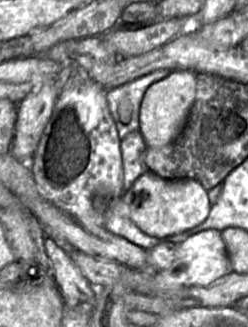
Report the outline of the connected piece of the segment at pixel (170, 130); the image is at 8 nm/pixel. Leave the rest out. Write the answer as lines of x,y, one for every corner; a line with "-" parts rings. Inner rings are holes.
183,69
172,71
167,77
147,89
139,114
139,130
147,147
165,146
178,136
194,103
196,83
196,73

